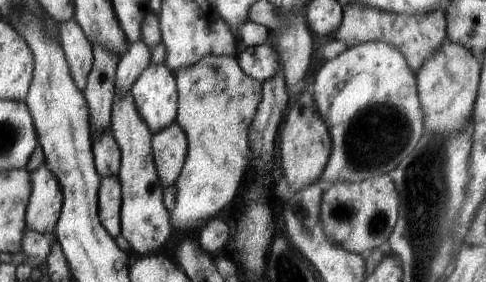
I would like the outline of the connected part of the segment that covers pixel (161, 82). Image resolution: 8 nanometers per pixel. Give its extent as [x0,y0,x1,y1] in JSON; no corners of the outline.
[130,64,177,135]

